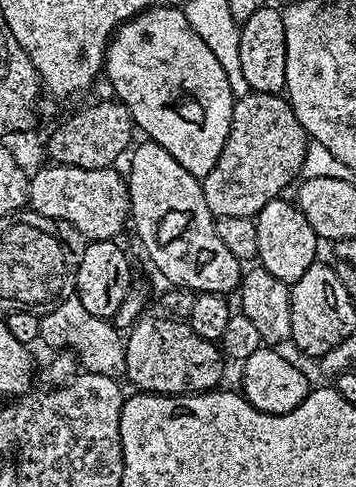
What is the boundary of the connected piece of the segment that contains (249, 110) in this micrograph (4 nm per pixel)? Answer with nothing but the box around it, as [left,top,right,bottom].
[201,92,309,218]

